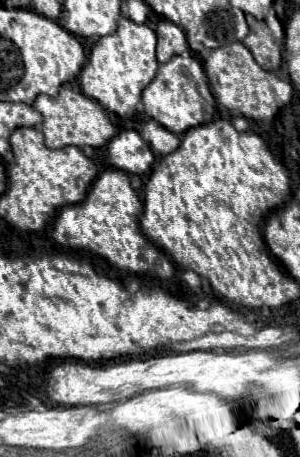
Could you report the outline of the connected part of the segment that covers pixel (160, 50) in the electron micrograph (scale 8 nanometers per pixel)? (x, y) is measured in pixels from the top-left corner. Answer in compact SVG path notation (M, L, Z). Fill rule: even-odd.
M163 19L157 25L157 61L167 63L173 55L181 55L189 49L185 33L171 21Z

